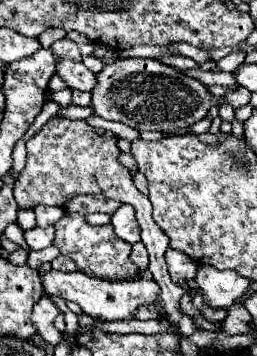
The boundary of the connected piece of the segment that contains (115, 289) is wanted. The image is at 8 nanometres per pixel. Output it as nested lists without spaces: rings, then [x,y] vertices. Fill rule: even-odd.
[[[58,270],[46,272],[42,284],[46,292],[62,296],[64,300],[72,300],[82,308],[84,314],[92,318],[102,318],[102,320],[132,320],[134,310],[140,306],[152,304],[160,292],[160,286],[154,280],[106,282],[106,280],[98,280],[82,272],[58,272]]]

